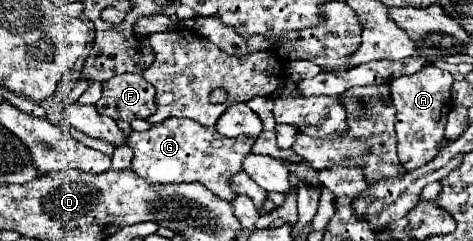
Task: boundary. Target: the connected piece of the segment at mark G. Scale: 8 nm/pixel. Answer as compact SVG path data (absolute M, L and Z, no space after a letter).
M170 118L156 124L148 132L132 132L128 144L134 150L132 170L152 184L180 184L180 182L200 182L210 188L220 198L232 200L234 194L228 186L228 178L242 170L242 158L252 148L252 138L218 138L216 128L206 128L190 118Z

